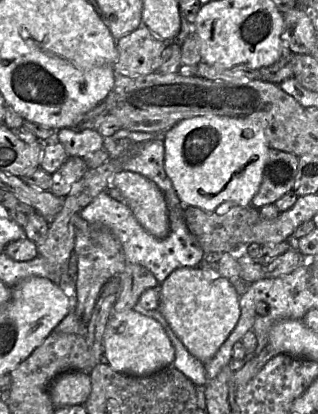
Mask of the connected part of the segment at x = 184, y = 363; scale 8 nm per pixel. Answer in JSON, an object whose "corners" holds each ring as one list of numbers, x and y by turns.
{"corners":[[141,308,138,311,143,315,156,320,164,328,175,349,175,359,171,366,182,372,195,386,205,385,208,379,206,377,204,364,187,350,162,316,161,312,159,310,145,310]]}

